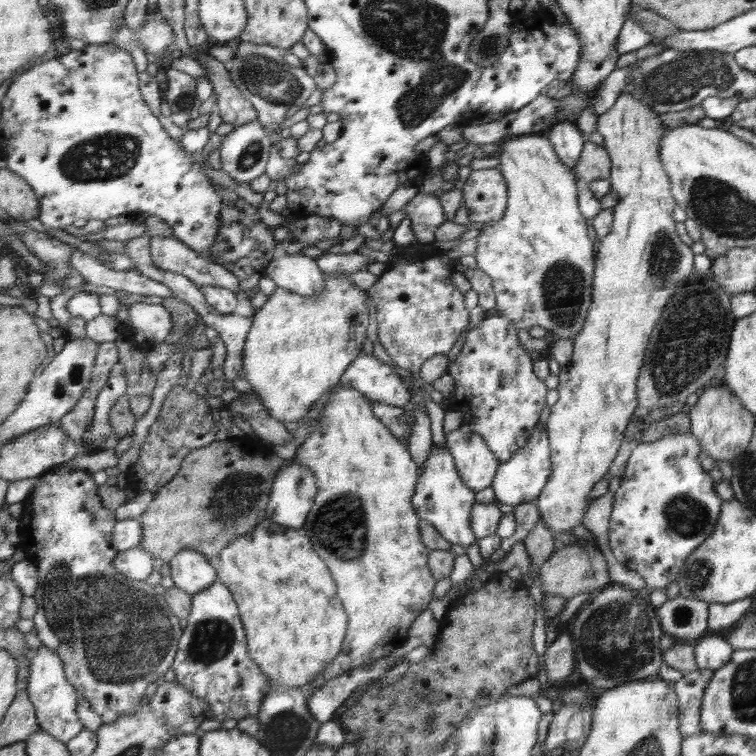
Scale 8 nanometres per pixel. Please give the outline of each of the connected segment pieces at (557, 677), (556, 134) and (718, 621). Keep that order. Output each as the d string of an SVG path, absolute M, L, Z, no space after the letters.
M564 632L550 646L546 647L544 668L548 675L547 680L552 684L564 682L565 678L576 670L570 633Z
M564 119L551 126L545 135L550 139L556 154L573 172L586 141L586 137L578 130L576 123Z
M743 598L731 603L710 603L707 620L707 634L719 634L720 630L730 628L742 620L752 604L753 598Z

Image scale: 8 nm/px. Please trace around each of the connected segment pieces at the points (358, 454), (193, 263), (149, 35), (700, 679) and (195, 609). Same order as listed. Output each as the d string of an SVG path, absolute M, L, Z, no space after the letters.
M343 384L334 388L336 391L324 406L318 427L307 435L294 457L307 466L316 478L320 478L320 498L316 498L312 518L308 518L308 526L304 526L304 530L308 538L312 538L312 546L324 554L324 562L332 566L332 574L336 574L336 582L340 582L340 598L344 598L344 606L348 606L348 614L352 614L348 646L344 646L344 654L338 654L310 682L314 691L341 674L390 656L406 640L406 632L412 622L432 602L432 590L436 584L436 578L427 566L430 550L419 530L422 518L412 502L420 475L418 466L412 460L405 442L376 419L372 401L363 391Z
M151 236L149 242L152 262L168 273L178 273L198 286L223 287L240 294L238 278L210 258L198 256L195 250L174 236Z
M157 6L155 11L147 12L137 31L127 27L123 16L122 25L119 26L118 34L111 43L130 53L137 46L143 46L146 53L160 56L171 44L175 44L175 31Z
M694 669L683 673L683 677L673 683L679 697L679 730L683 738L698 734L700 728L701 706L705 686L713 677L712 669Z
M216 580L208 589L191 597L191 611L187 616L187 626L183 629L177 644L178 654L174 666L176 681L187 687L196 698L207 700L211 707L211 717L221 722L230 718L238 721L248 716L256 717L267 693L273 687L267 674L264 674L258 664L248 656L245 630L230 587Z

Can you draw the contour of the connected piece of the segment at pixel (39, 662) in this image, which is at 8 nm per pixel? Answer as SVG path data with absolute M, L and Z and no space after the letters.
M44 644L36 651L36 658L31 664L28 691L36 705L41 728L47 730L50 734L56 735L56 738L69 743L86 729L85 724L76 712L78 699L80 698L79 690L70 682L61 654Z

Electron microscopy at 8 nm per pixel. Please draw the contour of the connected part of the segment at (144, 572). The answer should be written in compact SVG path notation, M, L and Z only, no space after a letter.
M138 546L134 549L119 551L115 557L115 568L120 574L135 581L146 581L153 571L154 559L146 549Z

